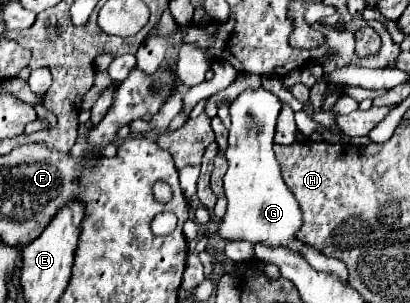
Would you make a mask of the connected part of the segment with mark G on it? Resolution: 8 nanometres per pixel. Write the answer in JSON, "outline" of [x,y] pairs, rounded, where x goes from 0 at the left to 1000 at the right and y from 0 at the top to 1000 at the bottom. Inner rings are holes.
{"outline":[[[600,294],[561,347],[566,413],[556,446],[556,492],[546,498],[556,525],[556,564],[546,578],[556,690],[541,729],[532,736],[532,776],[546,795],[605,795],[615,809],[639,802],[659,815],[707,822],[717,835],[732,835],[766,888],[815,901],[834,927],[849,927],[849,894],[839,868],[795,848],[776,822],[727,789],[727,762],[737,749],[737,696],[722,650],[712,650],[712,630],[698,617],[683,578],[683,545],[663,498],[673,393],[683,360],[688,333],[649,294]]]}

